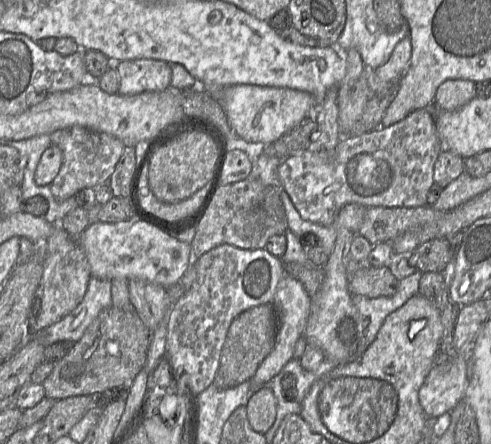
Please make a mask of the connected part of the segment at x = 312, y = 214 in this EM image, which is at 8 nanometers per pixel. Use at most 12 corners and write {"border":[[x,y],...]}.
{"border":[[430,107],[286,157],[303,219],[421,207],[443,144]]}

